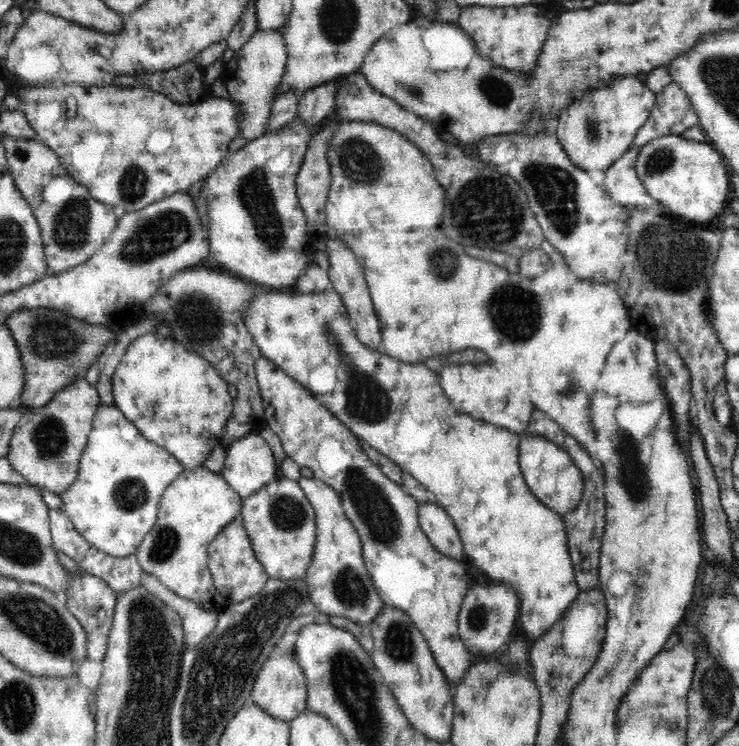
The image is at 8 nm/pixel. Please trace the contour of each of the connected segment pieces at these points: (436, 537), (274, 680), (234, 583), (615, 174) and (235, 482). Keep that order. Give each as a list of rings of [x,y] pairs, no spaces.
[[[419,504],[418,520],[420,528],[432,546],[444,556],[461,561],[463,542],[453,518],[438,504]]]
[[[276,646],[261,666],[251,696],[253,702],[268,711],[268,714],[289,723],[307,709],[307,684],[302,667],[294,659],[293,648],[288,652]]]
[[[238,514],[222,532],[210,542],[208,547],[208,568],[214,586],[219,594],[228,599],[228,603],[242,602],[245,598],[258,594],[269,579],[266,569],[258,562],[252,543]]]
[[[630,147],[614,165],[605,171],[606,191],[612,201],[627,208],[652,206],[654,200],[642,179],[637,175],[636,164],[640,147]]]
[[[259,434],[235,439],[226,449],[221,476],[244,500],[276,479],[276,459]]]

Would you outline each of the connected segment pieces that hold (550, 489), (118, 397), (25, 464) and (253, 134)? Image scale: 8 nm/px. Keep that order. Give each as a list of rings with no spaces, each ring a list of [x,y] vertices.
[[[522,435],[519,442],[519,467],[528,488],[548,509],[565,515],[580,505],[584,492],[583,476],[572,457],[556,443],[538,435]]]
[[[146,332],[130,342],[128,350],[112,378],[114,405],[136,426],[148,441],[162,445],[174,455],[182,467],[198,468],[208,458],[214,446],[220,444],[228,417],[233,413],[234,399],[230,397],[228,383],[216,373],[206,358],[198,356],[172,337]]]
[[[85,374],[78,376],[72,385],[56,394],[42,412],[29,415],[16,428],[6,456],[12,468],[27,480],[28,485],[62,495],[78,476],[81,456],[101,403],[96,386],[86,381]]]
[[[280,30],[260,32],[236,52],[228,68],[229,76],[224,80],[229,92],[229,99],[241,108],[238,137],[248,141],[254,140],[266,133],[266,124],[270,116],[271,106],[275,101],[276,90],[282,82],[282,76],[287,68],[287,46]]]

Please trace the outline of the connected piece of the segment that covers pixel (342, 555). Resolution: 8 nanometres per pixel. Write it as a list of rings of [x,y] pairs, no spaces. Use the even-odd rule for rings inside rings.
[[[300,477],[297,481],[315,511],[315,549],[304,576],[308,583],[310,601],[316,605],[318,612],[329,616],[343,616],[360,625],[370,625],[385,602],[380,598],[368,574],[359,534],[343,510],[340,496],[319,478]]]

